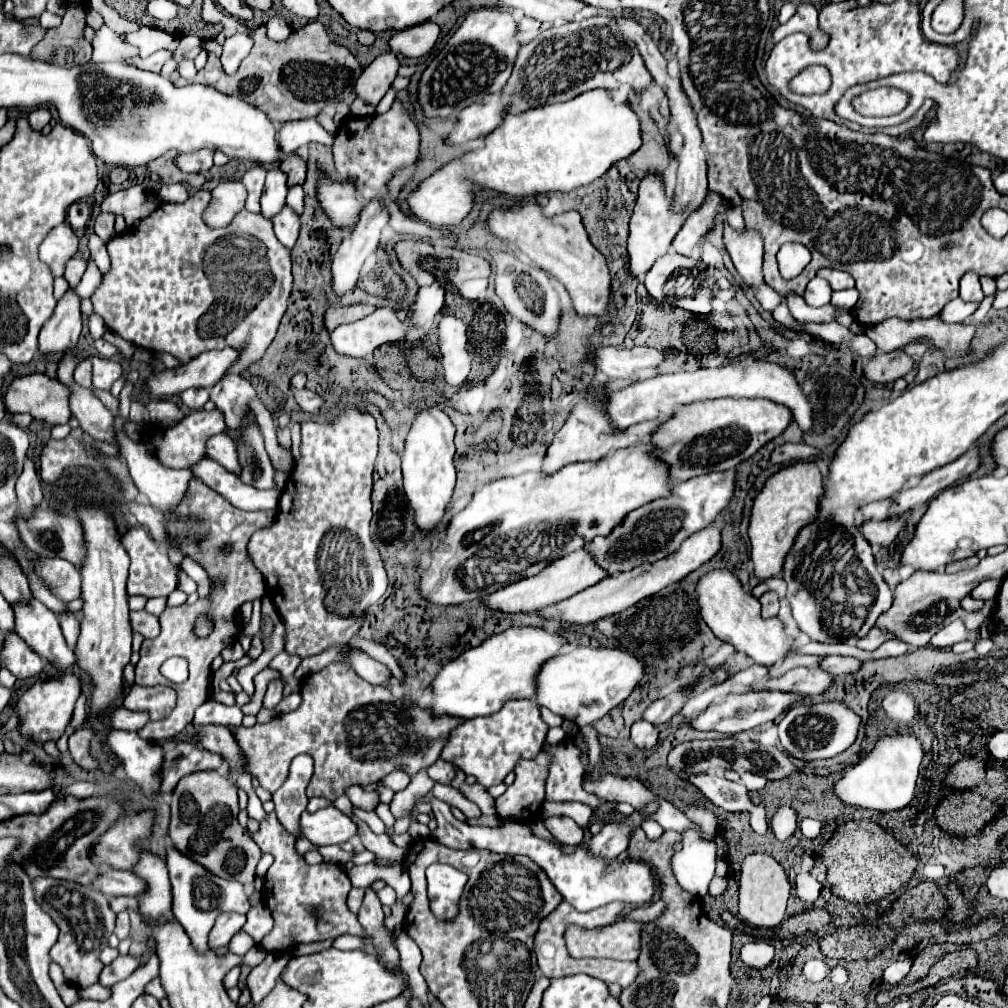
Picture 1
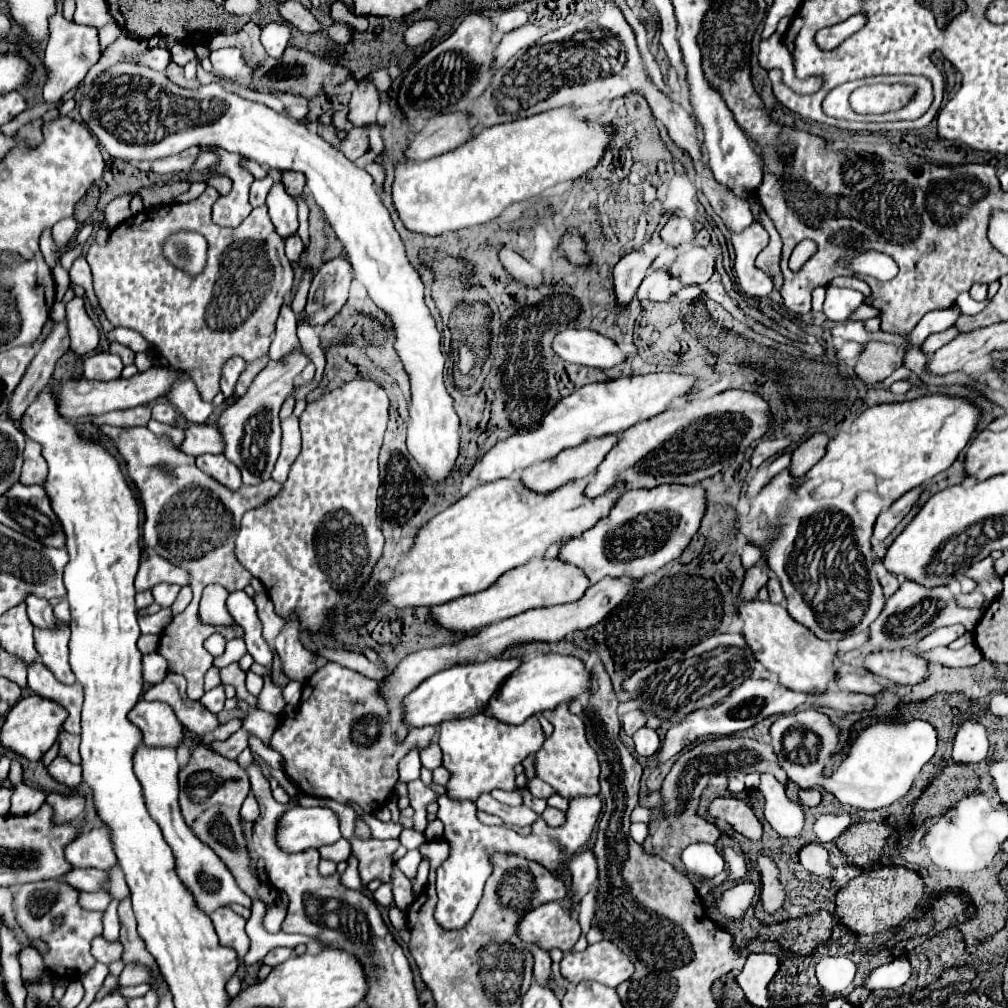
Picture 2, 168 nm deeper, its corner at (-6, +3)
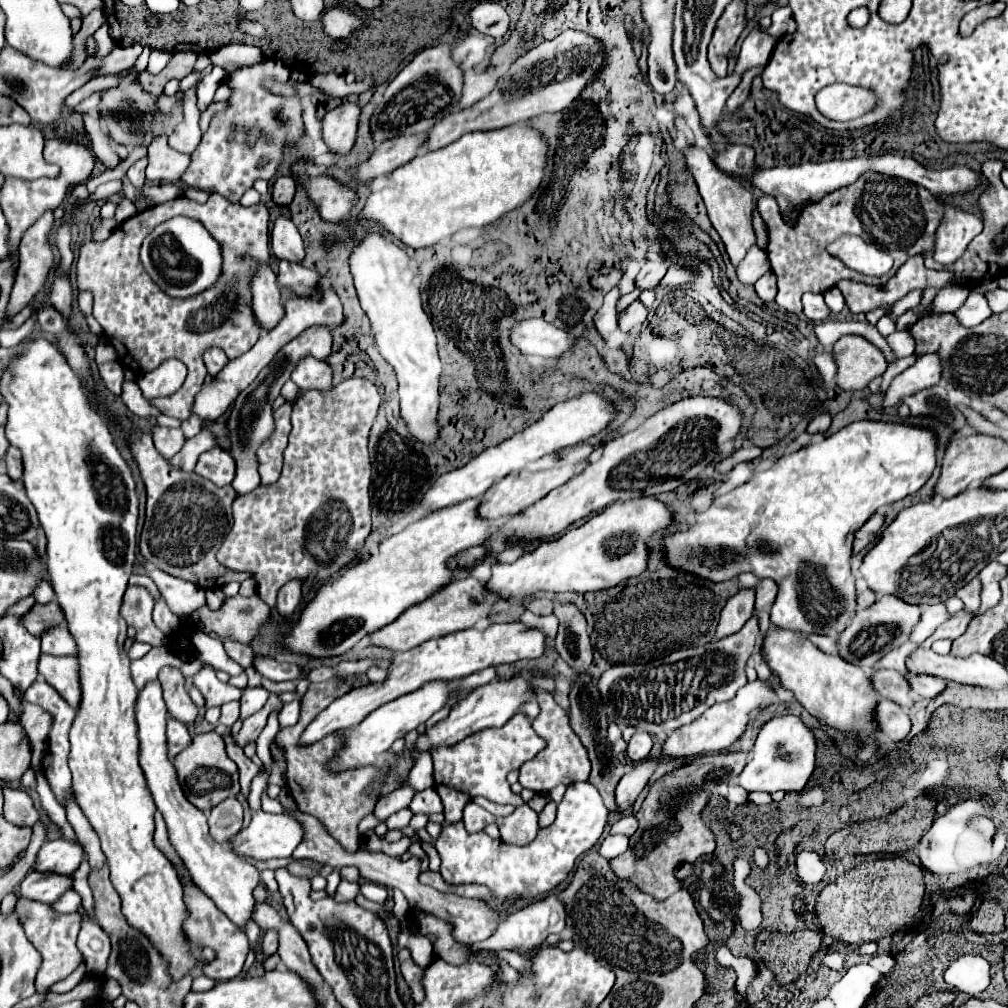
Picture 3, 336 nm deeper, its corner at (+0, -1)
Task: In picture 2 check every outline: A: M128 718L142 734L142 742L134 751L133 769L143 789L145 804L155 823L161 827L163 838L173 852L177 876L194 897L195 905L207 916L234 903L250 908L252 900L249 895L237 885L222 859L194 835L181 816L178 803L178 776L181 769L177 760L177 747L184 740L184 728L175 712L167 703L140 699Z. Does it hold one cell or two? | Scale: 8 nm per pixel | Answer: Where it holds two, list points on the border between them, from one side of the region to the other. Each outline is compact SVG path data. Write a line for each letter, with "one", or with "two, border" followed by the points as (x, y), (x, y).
A: two, border (142, 742), (149, 746), (170, 745), (176, 748)

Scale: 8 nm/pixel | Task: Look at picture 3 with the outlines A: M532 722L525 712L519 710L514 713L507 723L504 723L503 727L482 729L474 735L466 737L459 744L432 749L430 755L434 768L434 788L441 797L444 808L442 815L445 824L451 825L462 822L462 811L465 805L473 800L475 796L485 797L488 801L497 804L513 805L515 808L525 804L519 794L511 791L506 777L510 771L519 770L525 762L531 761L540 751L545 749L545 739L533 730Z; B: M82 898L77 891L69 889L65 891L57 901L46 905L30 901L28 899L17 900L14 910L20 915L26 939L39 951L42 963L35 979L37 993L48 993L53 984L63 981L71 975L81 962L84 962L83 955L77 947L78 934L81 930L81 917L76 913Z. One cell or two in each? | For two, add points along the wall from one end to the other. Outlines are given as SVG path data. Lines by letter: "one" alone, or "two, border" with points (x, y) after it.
A: one
B: two, border (51, 904), (50, 906), (58, 912), (75, 912)

